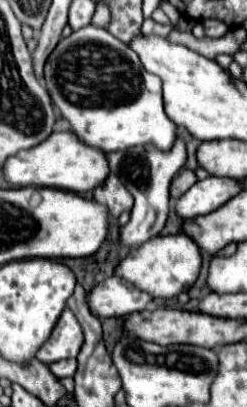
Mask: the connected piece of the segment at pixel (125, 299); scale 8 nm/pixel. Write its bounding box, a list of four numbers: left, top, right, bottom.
[87,275,149,317]

